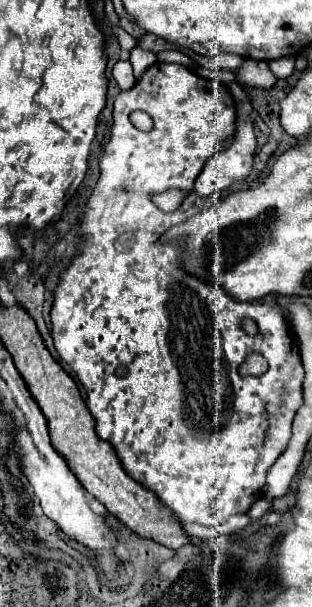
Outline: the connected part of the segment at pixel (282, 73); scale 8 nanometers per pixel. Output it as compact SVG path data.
M293 58L271 60L271 62L269 62L269 68L271 68L271 72L273 72L277 78L287 78L287 76L291 76L293 70L295 70L295 60L293 60Z

